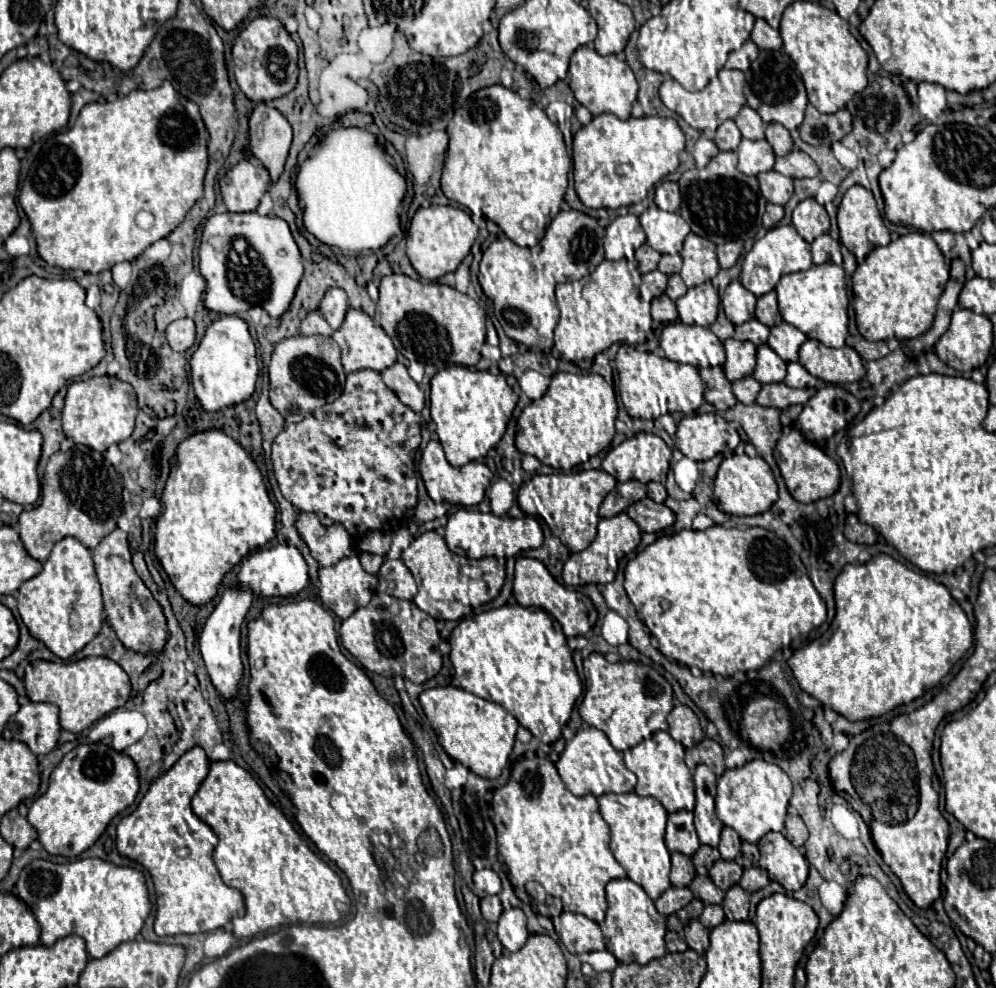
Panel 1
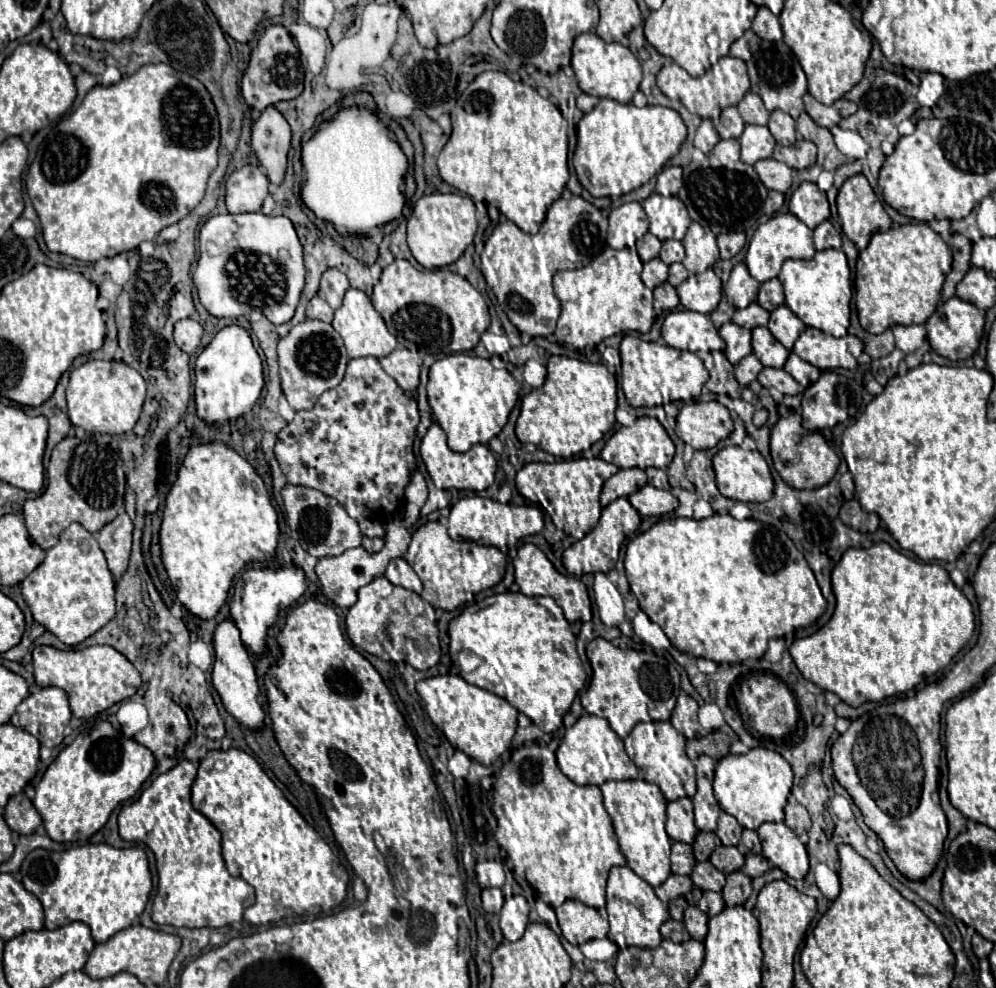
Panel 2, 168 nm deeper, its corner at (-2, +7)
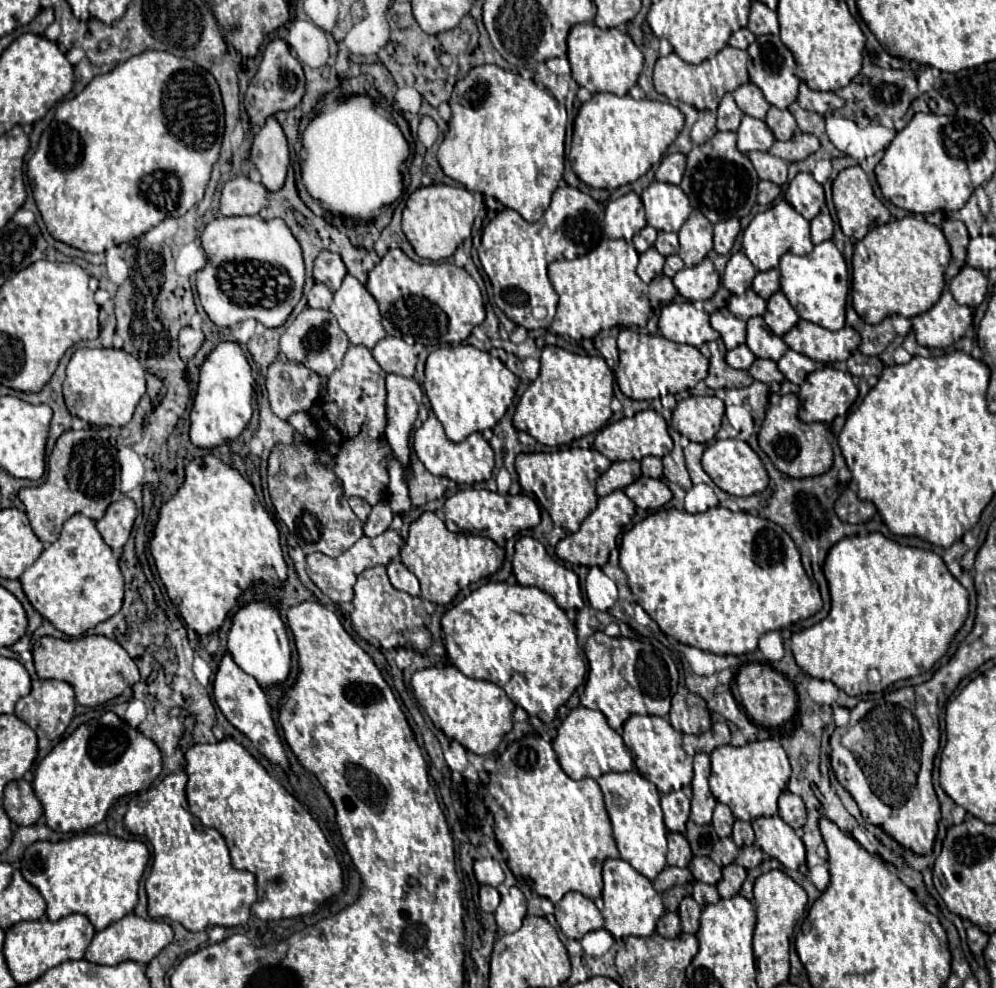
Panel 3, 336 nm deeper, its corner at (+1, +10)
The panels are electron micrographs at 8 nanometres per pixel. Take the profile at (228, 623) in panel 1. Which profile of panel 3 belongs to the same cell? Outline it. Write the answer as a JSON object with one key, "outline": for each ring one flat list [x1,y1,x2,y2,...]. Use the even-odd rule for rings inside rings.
{"outline":[[225,654,225,656,221,658,219,670,217,670,215,680,213,680,213,696,215,696,217,706,219,706,221,712,225,714,225,718,227,718,237,730,241,730,261,754,265,754,271,762,275,762,275,764,279,764,279,766,283,766,283,768,289,766,263,688,257,684,257,680,255,680,253,676,245,674,245,672,235,664,235,660,233,660,231,654]]}

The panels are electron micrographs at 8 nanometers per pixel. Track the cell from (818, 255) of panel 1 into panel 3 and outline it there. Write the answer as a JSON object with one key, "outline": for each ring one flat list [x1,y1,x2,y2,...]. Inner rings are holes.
{"outline":[[823,210,819,216,811,220,811,240,813,244,821,244,825,240,833,238,833,220,827,210]]}

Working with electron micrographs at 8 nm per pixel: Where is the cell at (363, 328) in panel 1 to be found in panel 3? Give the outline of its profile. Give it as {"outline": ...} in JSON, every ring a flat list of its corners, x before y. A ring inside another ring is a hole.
{"outline":[[351,274,345,276,341,288,335,292,329,312,337,318,339,328,347,334,353,346,373,350,373,346,387,336,381,326,381,314,375,298]]}

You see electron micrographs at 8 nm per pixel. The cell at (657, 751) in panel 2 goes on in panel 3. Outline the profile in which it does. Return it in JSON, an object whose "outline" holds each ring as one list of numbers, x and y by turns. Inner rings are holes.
{"outline":[[635,714,625,722,623,740,633,754,637,770,649,782,653,782,659,788,659,792,663,792,663,794,681,790,683,786,689,786,693,780,693,758,687,756,687,752,683,750,681,738,683,738,683,734,677,732,669,724,669,720,665,720,661,716,649,716,649,714,637,716]]}

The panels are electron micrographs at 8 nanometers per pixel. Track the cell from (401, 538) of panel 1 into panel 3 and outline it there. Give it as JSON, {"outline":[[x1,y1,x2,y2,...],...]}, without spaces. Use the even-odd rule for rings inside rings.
{"outline":[[387,530,385,534,377,536,377,538,359,538,349,550,345,550,341,556,337,558,329,558,325,554,309,554,307,556,307,574,309,578,315,582,315,586,327,594,335,604,341,604,341,602,351,602,353,600,353,584,357,580,357,576,367,570,367,568,373,568,373,566,379,566,379,564,389,564,391,558,395,558,399,554,403,546,403,538,399,536,399,532,395,530]]}

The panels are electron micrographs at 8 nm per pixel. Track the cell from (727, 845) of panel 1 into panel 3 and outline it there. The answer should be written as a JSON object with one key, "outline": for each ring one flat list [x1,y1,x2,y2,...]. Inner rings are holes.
{"outline":[[717,804,715,810,713,810,713,828,715,832,725,838,725,836,731,836,731,828,733,828,733,822,735,822,735,816,733,812,725,806,725,804]]}

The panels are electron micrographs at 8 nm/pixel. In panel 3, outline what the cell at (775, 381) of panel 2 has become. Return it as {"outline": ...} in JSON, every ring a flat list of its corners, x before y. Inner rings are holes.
{"outline":[[755,360,749,368,749,374,759,382,783,382,785,376,781,370,777,370,777,364,773,360]]}

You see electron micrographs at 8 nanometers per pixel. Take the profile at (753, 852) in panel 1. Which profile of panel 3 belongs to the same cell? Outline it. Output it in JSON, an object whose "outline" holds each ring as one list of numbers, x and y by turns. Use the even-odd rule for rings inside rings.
{"outline":[[737,820,737,822,733,824,733,836,731,836,731,838,733,838,733,842,735,842,739,848,751,846,751,844,755,842,755,834,753,834,751,824]]}

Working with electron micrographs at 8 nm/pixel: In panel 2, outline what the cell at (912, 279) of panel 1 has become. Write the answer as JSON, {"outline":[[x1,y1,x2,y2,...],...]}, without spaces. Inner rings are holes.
{"outline":[[925,222,896,225,886,233,874,233,856,263,854,290,860,325,870,333,884,333,892,325,926,323,940,303,942,283,951,269,948,245]]}

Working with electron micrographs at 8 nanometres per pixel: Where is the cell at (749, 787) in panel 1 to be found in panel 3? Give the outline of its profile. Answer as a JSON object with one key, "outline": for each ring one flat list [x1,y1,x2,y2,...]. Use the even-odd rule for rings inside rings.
{"outline":[[775,740,747,742,741,748,727,744,711,752,711,792,717,802,731,808,735,818,745,822,753,822,763,816,777,816,777,798,787,788,789,776,789,758,783,746]]}

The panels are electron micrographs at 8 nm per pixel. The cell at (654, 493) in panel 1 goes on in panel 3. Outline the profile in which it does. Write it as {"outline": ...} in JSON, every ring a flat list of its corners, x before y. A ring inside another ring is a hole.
{"outline":[[655,456,643,458,641,468,643,468,643,476,647,476,647,478,661,478,663,476,663,464]]}

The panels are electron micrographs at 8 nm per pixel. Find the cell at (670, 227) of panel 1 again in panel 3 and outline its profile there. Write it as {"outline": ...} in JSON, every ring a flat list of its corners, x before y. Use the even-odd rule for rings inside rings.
{"outline":[[653,182,643,190,641,200,647,212,647,224,659,232,679,232,691,212,689,198,673,184]]}

